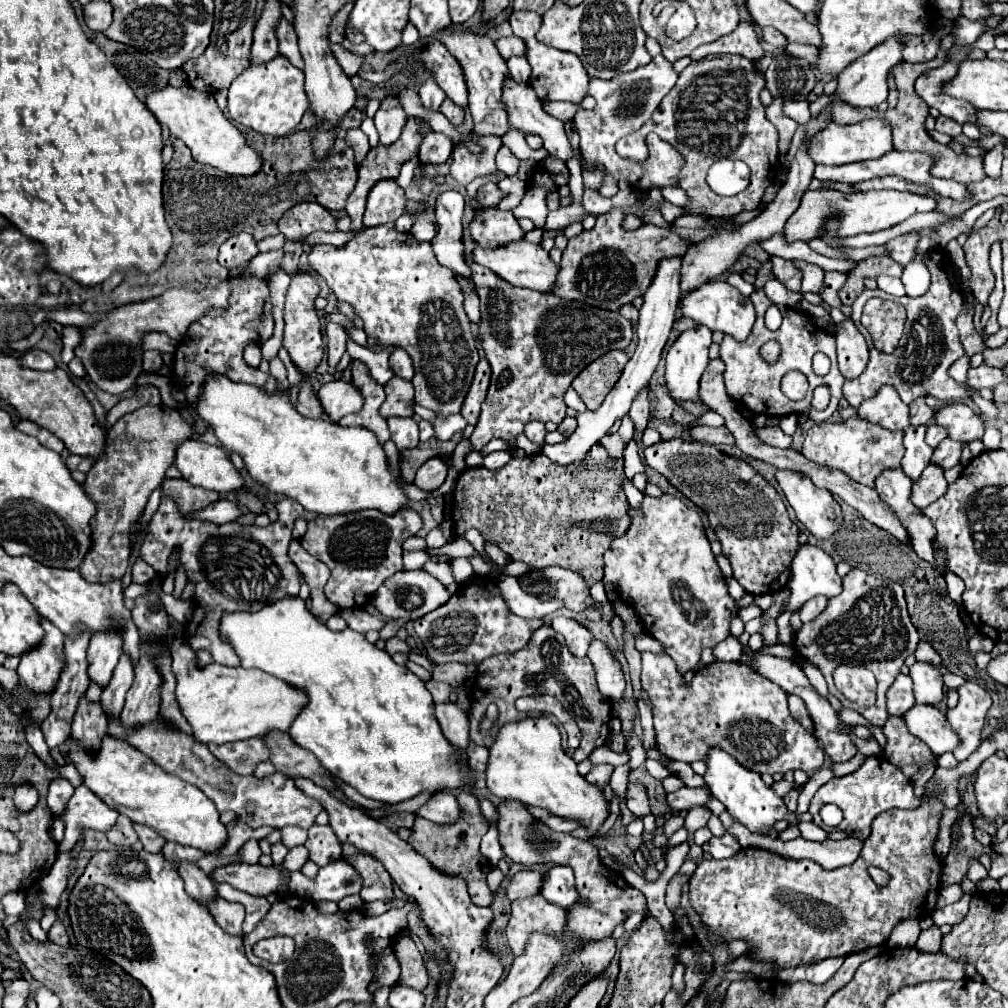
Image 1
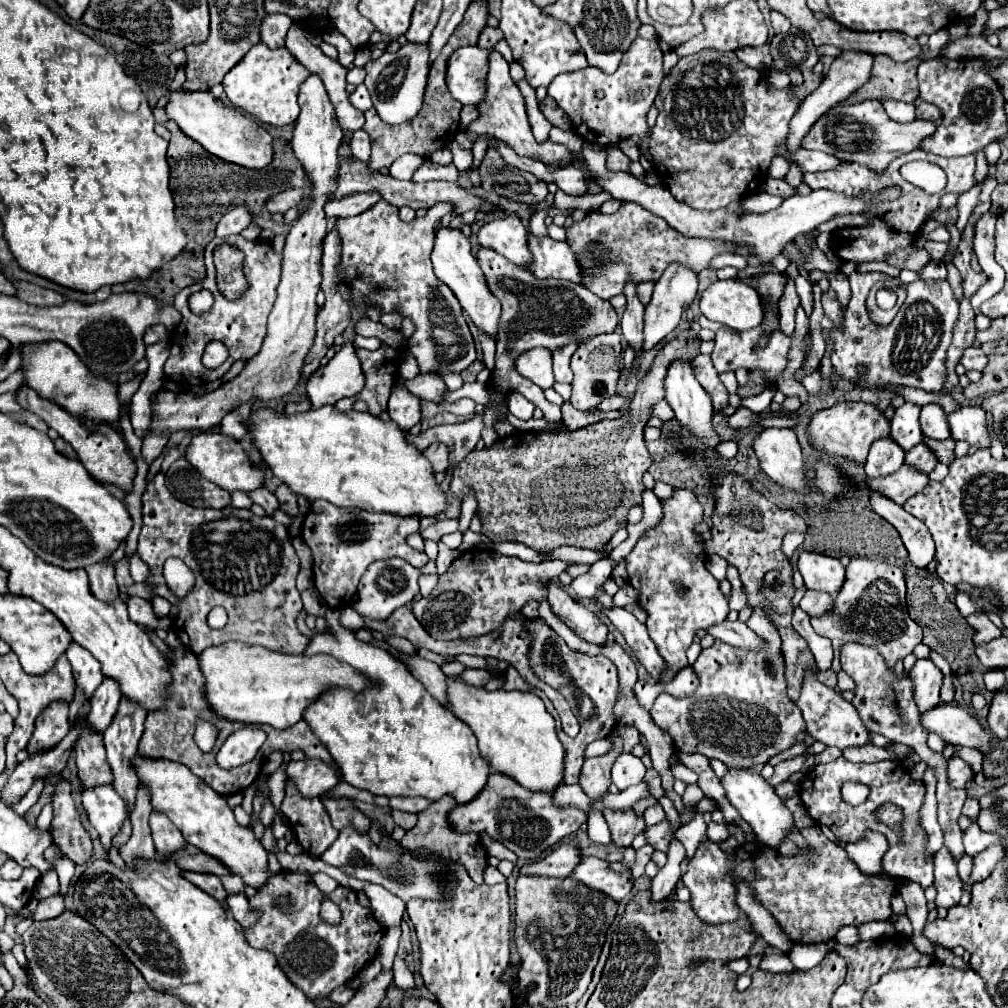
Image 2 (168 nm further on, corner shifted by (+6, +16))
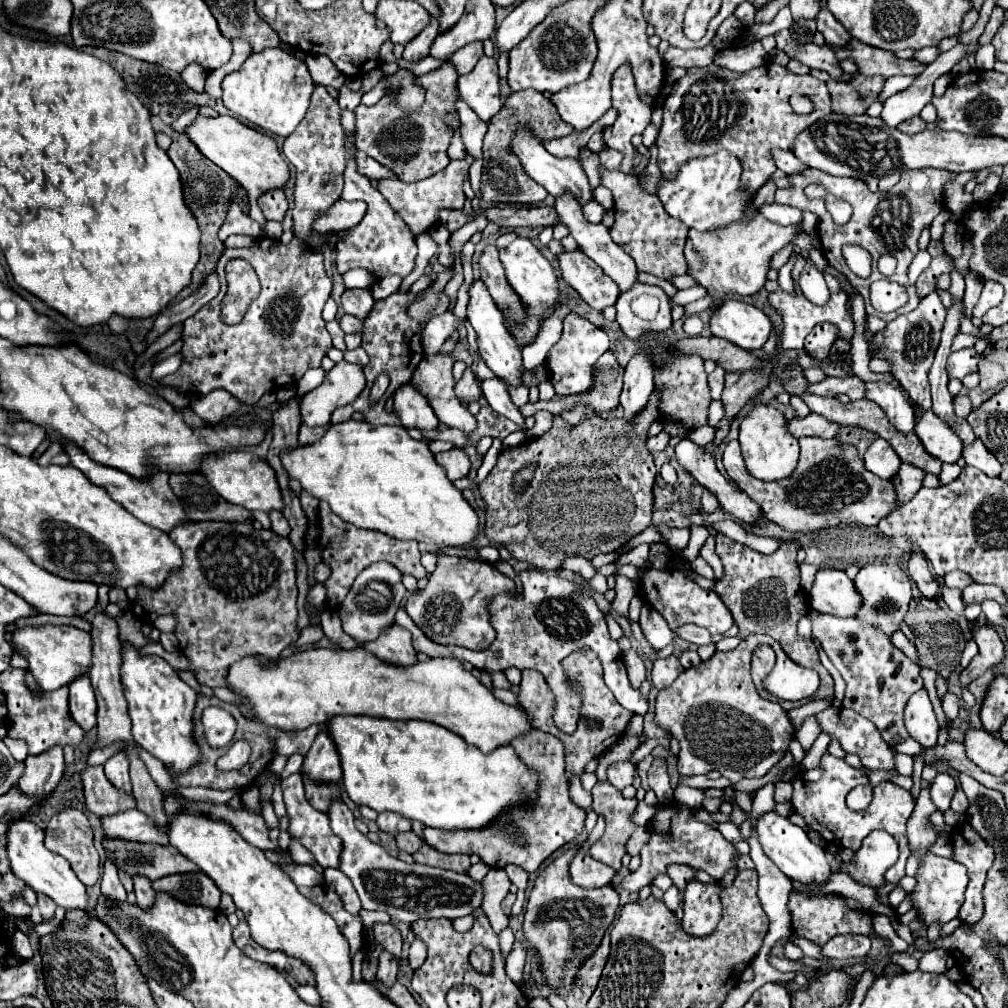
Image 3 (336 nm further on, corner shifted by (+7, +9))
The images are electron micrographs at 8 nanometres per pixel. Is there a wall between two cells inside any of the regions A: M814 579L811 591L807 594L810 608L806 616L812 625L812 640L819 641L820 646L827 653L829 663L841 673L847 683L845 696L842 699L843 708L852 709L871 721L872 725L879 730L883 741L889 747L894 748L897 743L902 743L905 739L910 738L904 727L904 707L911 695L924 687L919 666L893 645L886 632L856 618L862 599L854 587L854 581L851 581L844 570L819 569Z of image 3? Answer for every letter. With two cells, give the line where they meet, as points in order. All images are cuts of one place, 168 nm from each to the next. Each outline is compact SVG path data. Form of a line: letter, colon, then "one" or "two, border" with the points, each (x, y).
A: two, border (810, 608), (812, 607), (830, 614), (837, 614), (840, 617), (855, 616)

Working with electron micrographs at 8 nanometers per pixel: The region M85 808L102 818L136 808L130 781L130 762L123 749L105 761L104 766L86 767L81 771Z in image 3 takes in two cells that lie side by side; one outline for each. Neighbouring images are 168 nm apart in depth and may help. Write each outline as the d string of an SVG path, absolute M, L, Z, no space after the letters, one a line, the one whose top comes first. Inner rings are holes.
M122 749L109 757L104 763L104 773L113 785L126 793L132 794L130 762L126 751Z
M104 766L86 767L81 771L85 808L102 818L136 808L135 797L117 788L104 773Z

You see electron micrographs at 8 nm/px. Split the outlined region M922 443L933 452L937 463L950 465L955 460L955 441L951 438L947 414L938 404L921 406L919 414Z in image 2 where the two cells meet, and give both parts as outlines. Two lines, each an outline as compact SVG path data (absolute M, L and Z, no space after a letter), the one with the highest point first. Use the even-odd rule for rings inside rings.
M938 404L921 406L919 421L923 436L934 440L947 440L947 438L951 438L947 414L944 413L944 409Z
M923 436L922 443L926 444L929 451L933 452L933 456L935 456L937 463L950 465L950 463L955 460L954 439L947 438L947 440L934 440L932 438L927 438L927 436Z

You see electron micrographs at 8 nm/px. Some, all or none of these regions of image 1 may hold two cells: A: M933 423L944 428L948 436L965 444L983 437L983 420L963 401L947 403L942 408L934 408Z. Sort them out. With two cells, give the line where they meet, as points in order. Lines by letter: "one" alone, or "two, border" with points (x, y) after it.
A: one

